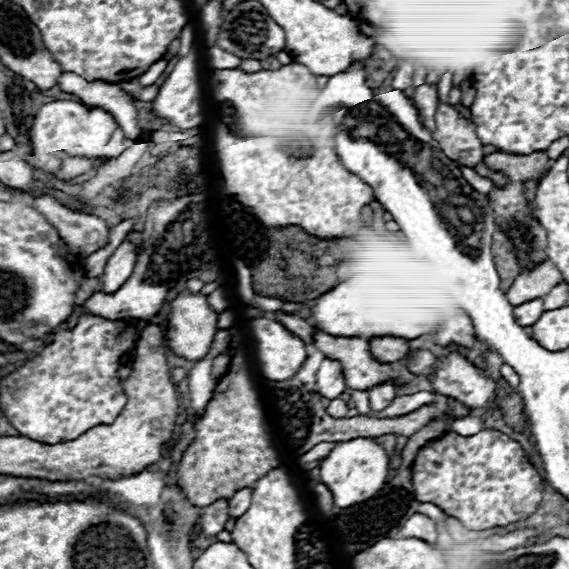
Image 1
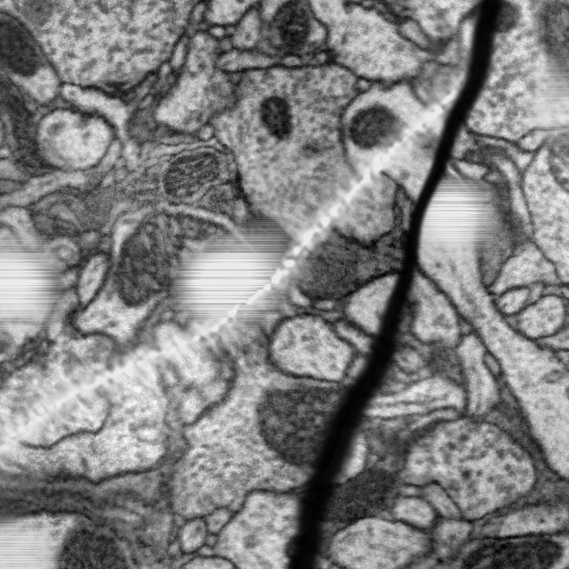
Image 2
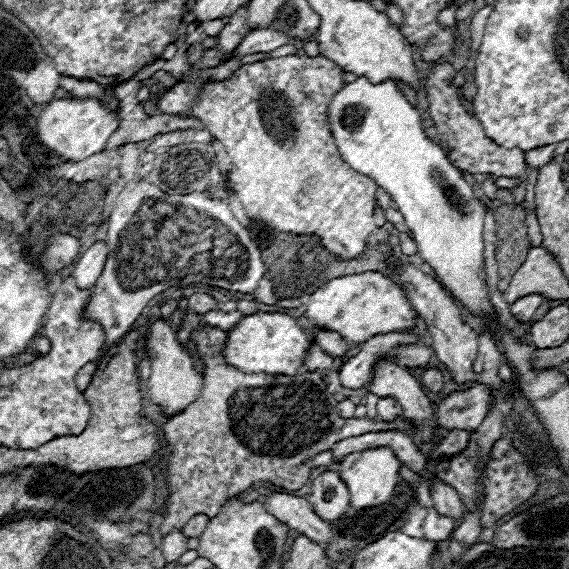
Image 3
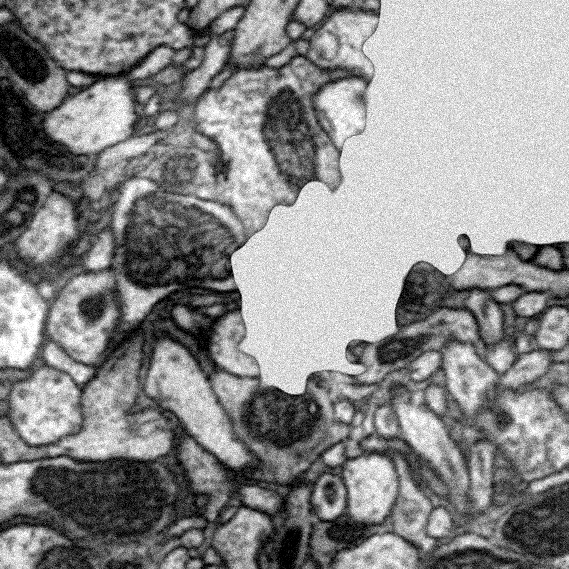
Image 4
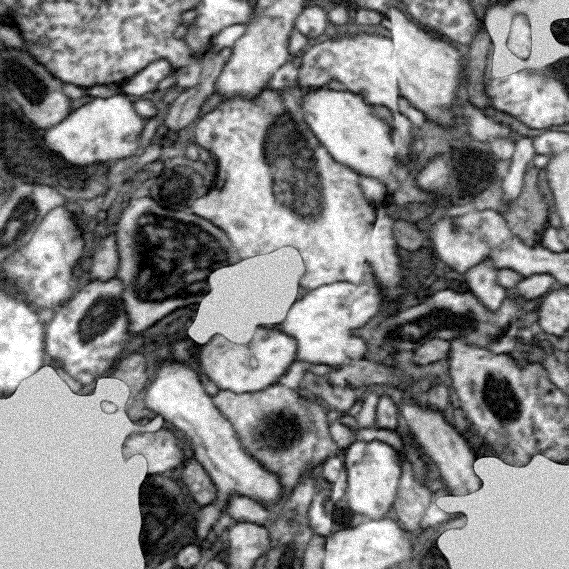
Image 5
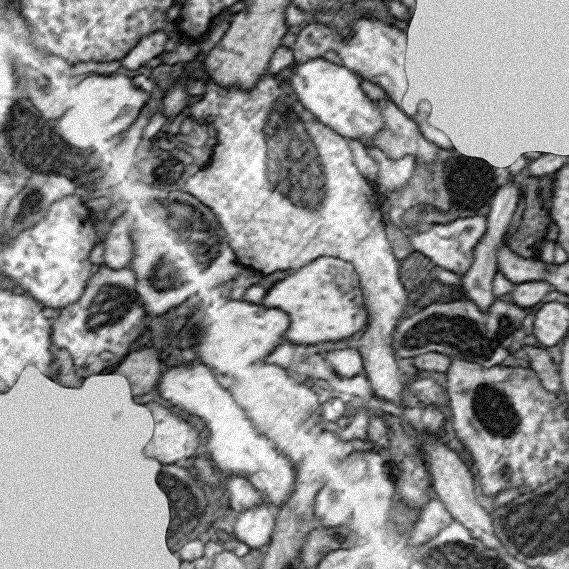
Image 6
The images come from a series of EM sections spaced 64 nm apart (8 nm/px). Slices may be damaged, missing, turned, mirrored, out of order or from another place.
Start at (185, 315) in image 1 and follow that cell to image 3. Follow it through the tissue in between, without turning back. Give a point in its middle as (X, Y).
(174, 385)

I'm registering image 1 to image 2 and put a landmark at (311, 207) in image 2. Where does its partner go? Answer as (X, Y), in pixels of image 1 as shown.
(291, 202)

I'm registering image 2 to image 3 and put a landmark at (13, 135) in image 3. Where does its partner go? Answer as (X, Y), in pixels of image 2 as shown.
(15, 143)

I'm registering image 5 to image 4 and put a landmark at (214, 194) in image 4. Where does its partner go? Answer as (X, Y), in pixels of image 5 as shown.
(213, 210)

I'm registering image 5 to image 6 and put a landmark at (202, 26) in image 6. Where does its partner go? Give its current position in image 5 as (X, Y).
(206, 49)

